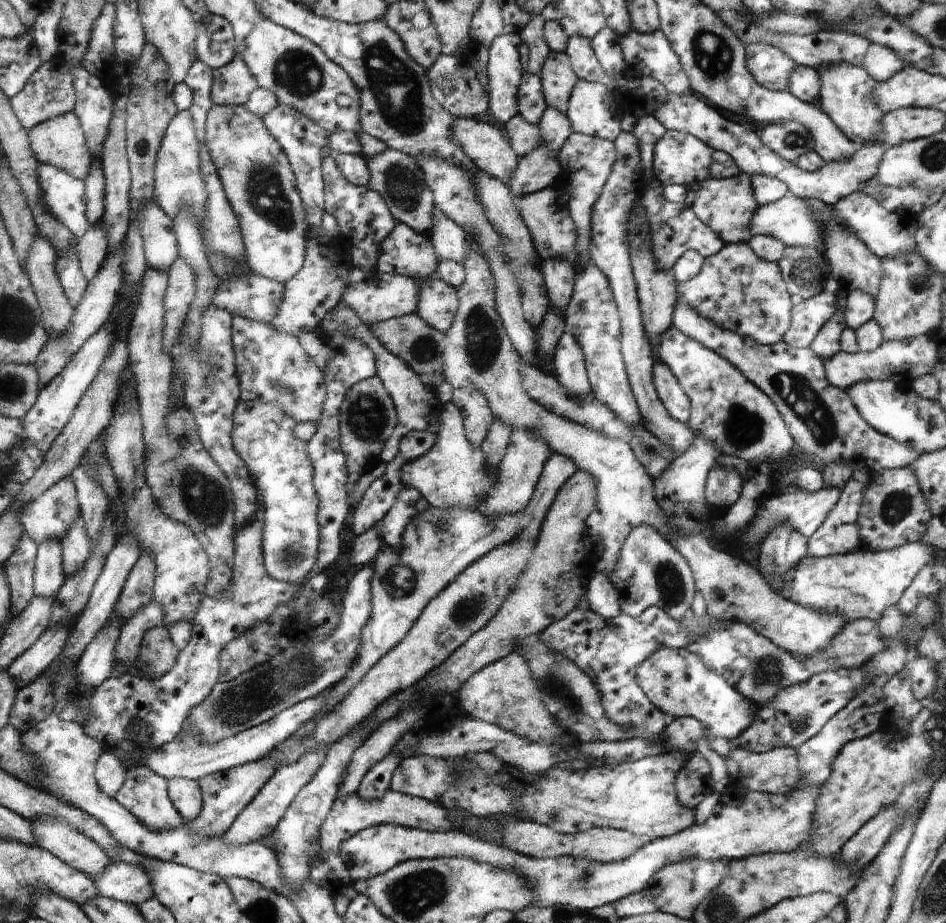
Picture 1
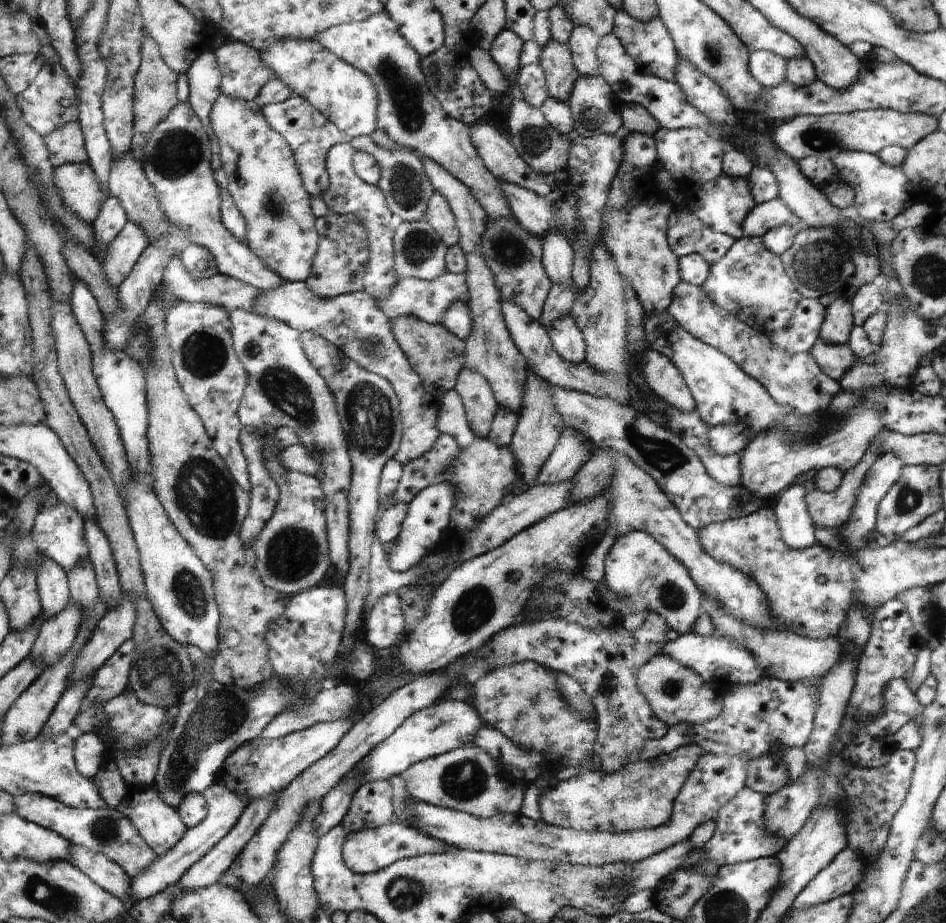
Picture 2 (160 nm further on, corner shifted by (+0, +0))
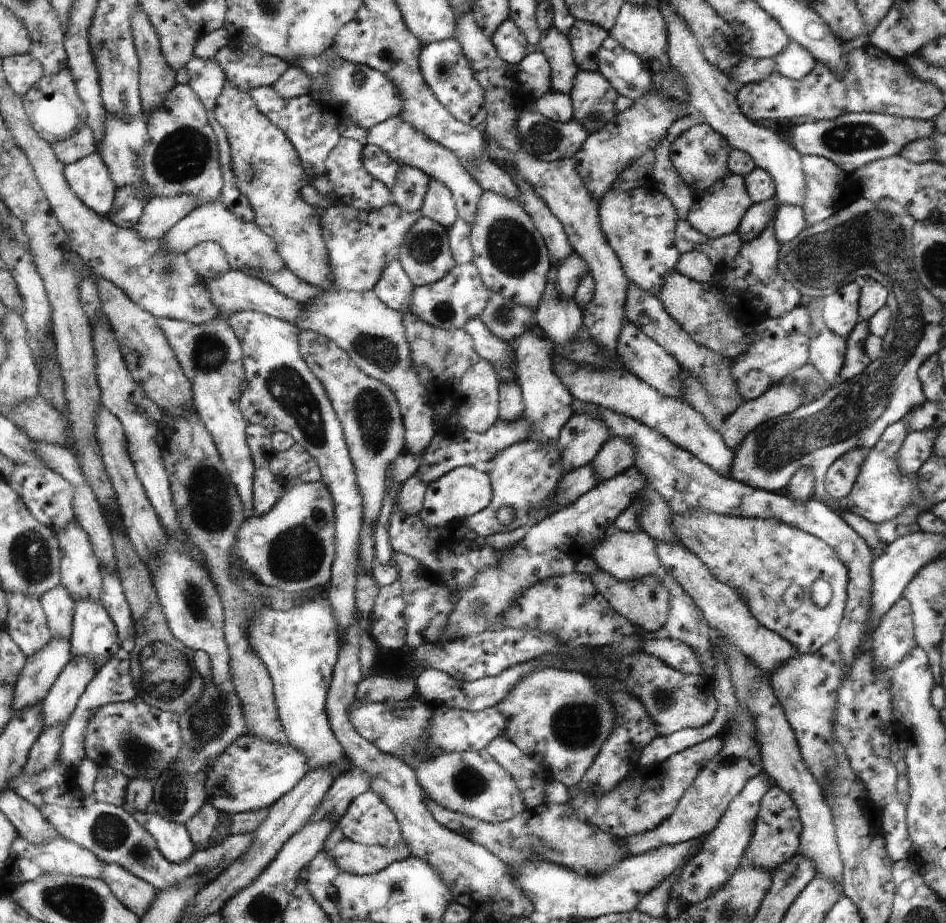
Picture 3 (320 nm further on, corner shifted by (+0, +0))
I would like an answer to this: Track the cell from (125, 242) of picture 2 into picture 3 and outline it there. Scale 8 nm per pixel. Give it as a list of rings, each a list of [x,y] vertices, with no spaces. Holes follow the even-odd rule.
[[[189,194],[154,196],[146,204],[135,231],[146,240],[160,239],[196,207],[195,198]]]

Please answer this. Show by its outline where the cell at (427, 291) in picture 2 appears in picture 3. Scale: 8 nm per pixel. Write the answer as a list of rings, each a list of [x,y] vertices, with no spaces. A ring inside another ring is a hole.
[[[473,262],[464,263],[434,284],[414,287],[411,312],[428,324],[455,331],[469,320],[480,319],[490,298],[492,292],[481,279],[480,269]]]

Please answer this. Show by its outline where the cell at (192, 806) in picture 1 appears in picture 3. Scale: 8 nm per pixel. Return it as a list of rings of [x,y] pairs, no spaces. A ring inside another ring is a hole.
[[[206,802],[201,811],[185,824],[196,849],[207,849],[214,845],[215,837],[219,836],[218,825],[221,823],[221,817],[217,809]]]

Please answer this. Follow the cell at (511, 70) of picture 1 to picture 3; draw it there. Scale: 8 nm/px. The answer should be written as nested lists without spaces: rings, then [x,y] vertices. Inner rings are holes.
[[[509,18],[492,33],[492,39],[501,59],[509,65],[516,66],[524,59],[524,54],[528,52],[527,37],[518,28],[518,25]]]

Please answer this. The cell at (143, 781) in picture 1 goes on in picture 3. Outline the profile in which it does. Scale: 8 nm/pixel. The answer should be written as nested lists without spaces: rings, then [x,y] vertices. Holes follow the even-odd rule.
[[[134,811],[133,817],[153,836],[162,854],[176,864],[186,862],[196,852],[196,845],[189,835],[189,829],[177,822],[170,821],[160,813]]]

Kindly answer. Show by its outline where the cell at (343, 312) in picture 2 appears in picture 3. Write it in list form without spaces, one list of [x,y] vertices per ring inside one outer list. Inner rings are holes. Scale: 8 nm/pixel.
[[[323,290],[317,302],[305,306],[305,311],[307,314],[303,315],[303,318],[296,324],[297,328],[313,330],[334,341],[334,344],[344,350],[357,364],[357,367],[366,373],[366,376],[382,381],[392,389],[400,404],[401,415],[404,417],[407,444],[404,452],[423,454],[425,448],[431,443],[430,440],[435,438],[434,418],[432,418],[434,408],[432,408],[432,402],[428,402],[427,388],[413,369],[412,349],[409,347],[405,333],[404,314],[391,309],[373,290],[364,292]]]

